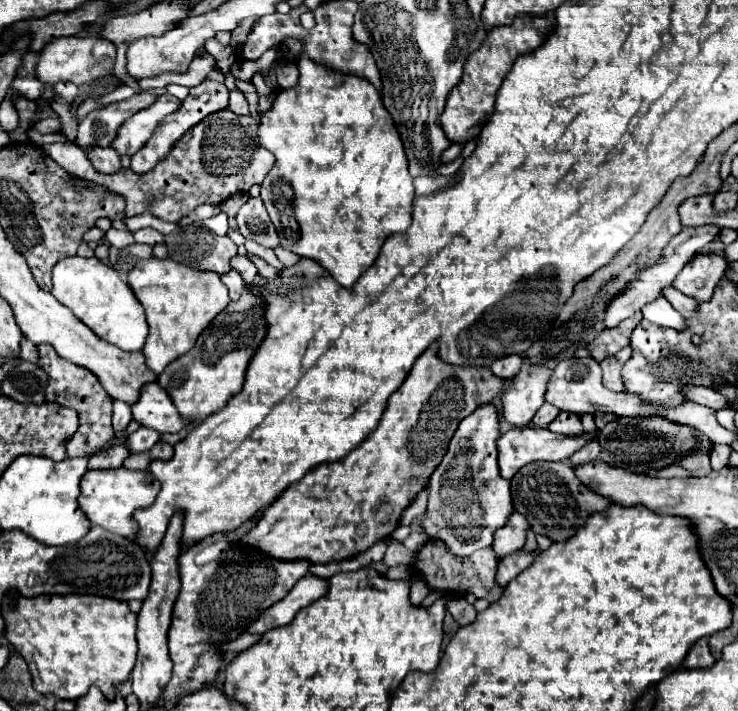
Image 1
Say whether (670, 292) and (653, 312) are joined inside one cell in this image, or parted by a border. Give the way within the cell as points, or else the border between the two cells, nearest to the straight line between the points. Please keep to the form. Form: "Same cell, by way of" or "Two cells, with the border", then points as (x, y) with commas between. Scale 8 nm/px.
Two cells, with the border (661, 296), (665, 297), (665, 299), (667, 299), (667, 301), (669, 301), (669, 303), (671, 303), (671, 305), (686, 320)

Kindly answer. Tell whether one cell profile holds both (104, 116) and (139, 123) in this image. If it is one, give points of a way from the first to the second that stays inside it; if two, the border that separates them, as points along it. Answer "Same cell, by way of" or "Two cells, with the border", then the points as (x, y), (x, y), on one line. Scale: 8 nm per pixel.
Two cells, with the border (111, 146), (113, 139), (117, 136), (119, 127), (133, 117), (135, 113), (151, 107), (153, 103), (157, 102), (158, 97)

